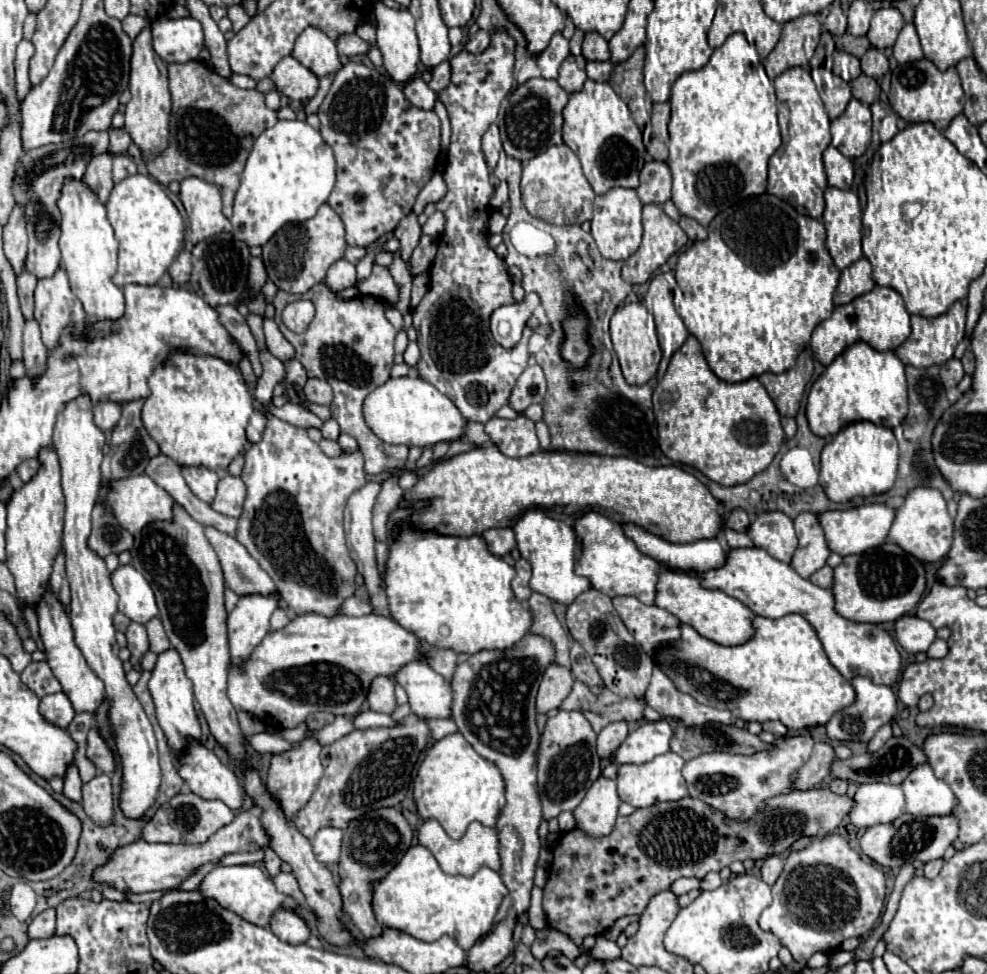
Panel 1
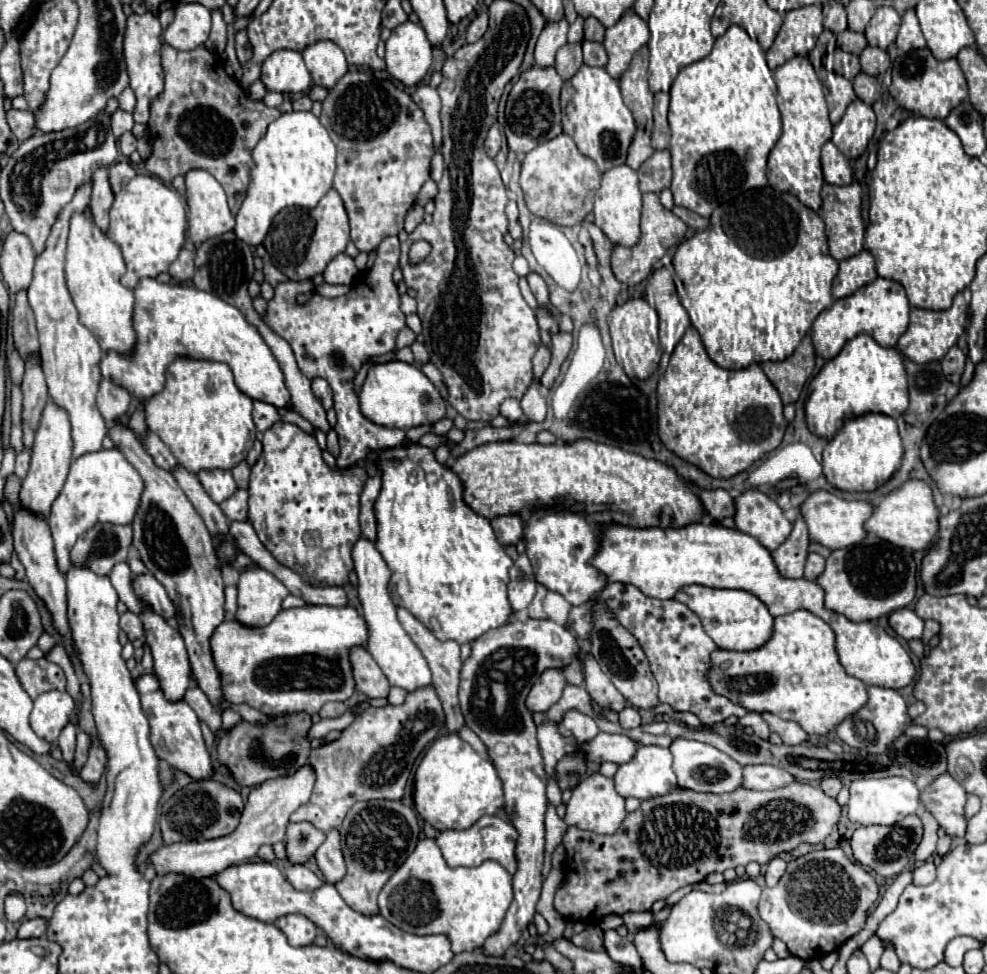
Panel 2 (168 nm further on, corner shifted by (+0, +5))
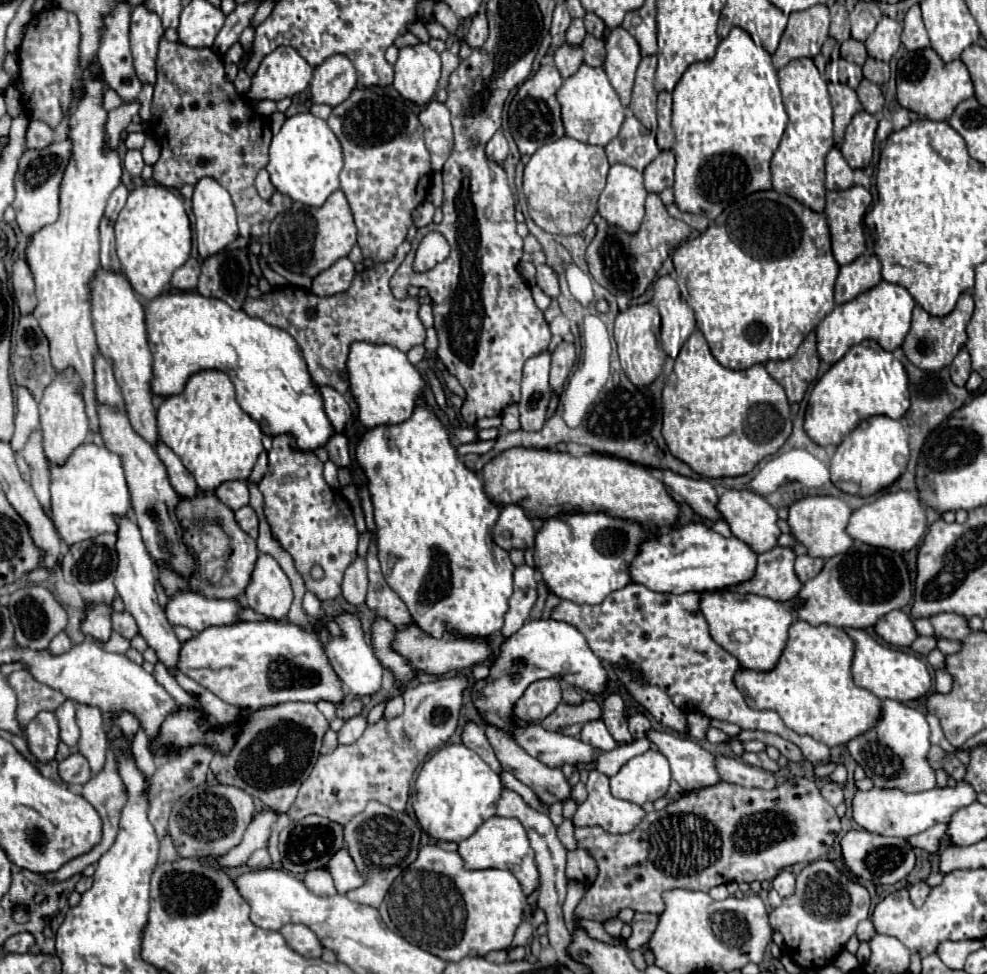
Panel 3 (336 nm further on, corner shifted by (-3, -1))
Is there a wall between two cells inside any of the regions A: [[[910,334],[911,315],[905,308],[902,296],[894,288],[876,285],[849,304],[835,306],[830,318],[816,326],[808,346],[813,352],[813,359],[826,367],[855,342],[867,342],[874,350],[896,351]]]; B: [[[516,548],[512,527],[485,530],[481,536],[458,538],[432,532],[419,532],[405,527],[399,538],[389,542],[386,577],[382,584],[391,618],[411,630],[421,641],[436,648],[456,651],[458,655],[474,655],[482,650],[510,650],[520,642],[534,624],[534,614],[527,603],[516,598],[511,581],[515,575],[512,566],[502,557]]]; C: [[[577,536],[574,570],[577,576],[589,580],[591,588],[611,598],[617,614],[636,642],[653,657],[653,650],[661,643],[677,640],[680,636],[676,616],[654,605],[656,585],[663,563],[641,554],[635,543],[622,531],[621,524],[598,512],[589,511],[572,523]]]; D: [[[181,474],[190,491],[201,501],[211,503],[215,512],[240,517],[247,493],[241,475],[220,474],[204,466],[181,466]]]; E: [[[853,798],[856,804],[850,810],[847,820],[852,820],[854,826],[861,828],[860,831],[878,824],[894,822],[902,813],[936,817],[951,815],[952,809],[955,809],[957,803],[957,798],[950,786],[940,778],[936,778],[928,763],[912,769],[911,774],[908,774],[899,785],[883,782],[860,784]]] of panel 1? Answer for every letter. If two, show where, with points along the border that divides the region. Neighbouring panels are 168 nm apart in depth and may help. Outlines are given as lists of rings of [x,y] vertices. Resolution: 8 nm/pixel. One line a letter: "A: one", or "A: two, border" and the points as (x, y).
A: one
B: two, border (481, 536), (486, 548), (501, 557)
C: two, border (611, 598), (615, 595), (633, 595), (644, 603), (653, 605)
D: two, border (221, 474), (216, 482), (215, 493), (211, 502)
E: two, border (899, 784), (899, 788), (903, 793), (905, 812)

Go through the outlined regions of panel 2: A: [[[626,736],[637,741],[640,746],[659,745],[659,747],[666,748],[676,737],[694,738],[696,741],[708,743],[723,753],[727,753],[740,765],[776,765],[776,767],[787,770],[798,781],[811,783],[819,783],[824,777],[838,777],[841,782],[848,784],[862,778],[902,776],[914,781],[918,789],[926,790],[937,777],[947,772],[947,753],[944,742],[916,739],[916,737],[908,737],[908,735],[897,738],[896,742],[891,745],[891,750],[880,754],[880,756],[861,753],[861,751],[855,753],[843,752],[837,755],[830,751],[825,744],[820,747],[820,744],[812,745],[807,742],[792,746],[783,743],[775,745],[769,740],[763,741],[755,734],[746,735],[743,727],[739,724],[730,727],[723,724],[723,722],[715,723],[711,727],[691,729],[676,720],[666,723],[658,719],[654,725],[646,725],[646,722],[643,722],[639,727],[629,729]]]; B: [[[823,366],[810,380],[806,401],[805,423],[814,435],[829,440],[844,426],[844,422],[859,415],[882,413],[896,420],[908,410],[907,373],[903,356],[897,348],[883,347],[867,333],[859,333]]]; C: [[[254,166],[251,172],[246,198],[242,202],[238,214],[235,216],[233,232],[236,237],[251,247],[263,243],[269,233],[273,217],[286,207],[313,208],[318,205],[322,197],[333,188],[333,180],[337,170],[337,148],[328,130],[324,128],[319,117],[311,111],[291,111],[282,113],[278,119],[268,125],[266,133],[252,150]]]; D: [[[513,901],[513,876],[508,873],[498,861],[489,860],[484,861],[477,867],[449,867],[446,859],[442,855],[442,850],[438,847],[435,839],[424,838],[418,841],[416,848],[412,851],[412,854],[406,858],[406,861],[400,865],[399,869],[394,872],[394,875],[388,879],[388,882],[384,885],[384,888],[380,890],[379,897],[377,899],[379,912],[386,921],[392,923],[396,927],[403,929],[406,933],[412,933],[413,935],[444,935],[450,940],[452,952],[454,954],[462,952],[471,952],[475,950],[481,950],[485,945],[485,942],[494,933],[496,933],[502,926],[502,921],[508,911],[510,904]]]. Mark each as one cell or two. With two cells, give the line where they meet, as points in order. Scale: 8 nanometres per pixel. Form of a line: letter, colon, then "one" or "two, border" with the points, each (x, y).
A: one
B: one
C: one
D: one

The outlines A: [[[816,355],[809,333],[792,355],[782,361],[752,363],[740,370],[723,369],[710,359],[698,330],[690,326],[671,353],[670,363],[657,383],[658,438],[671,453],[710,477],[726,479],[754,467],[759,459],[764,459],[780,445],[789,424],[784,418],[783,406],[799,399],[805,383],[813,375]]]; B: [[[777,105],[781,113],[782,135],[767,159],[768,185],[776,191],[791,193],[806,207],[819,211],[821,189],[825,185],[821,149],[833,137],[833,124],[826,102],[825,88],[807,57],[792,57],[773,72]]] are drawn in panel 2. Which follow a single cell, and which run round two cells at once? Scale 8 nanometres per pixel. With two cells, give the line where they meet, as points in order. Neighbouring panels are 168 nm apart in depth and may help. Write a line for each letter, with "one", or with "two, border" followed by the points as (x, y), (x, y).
A: two, border (761, 364), (760, 367), (763, 373), (777, 390), (783, 405)
B: one

